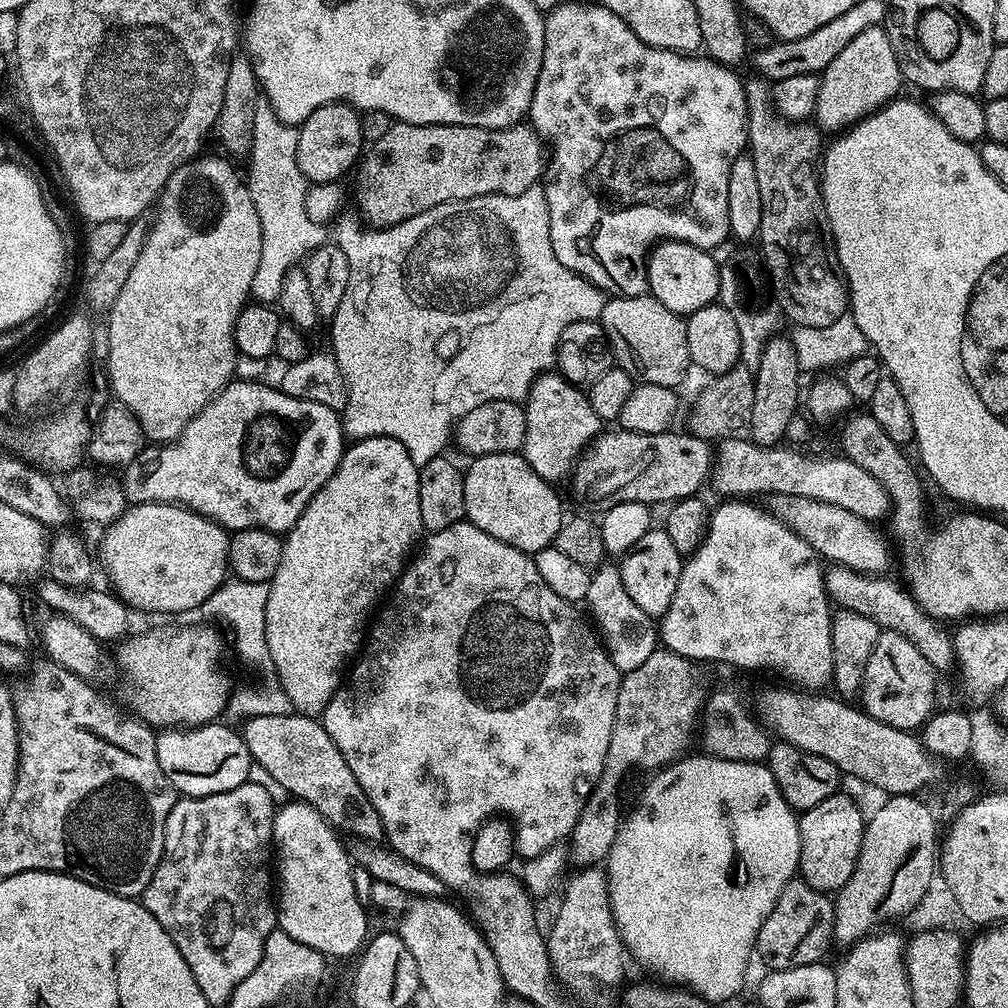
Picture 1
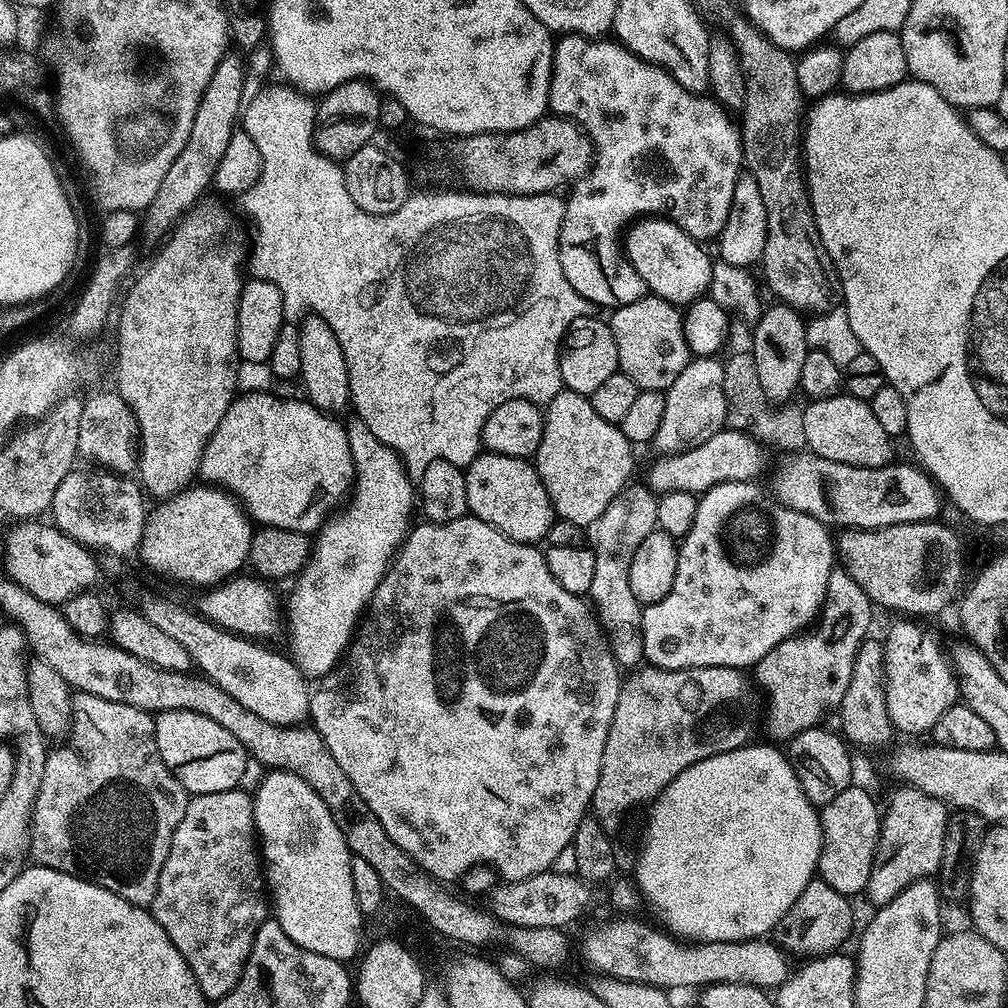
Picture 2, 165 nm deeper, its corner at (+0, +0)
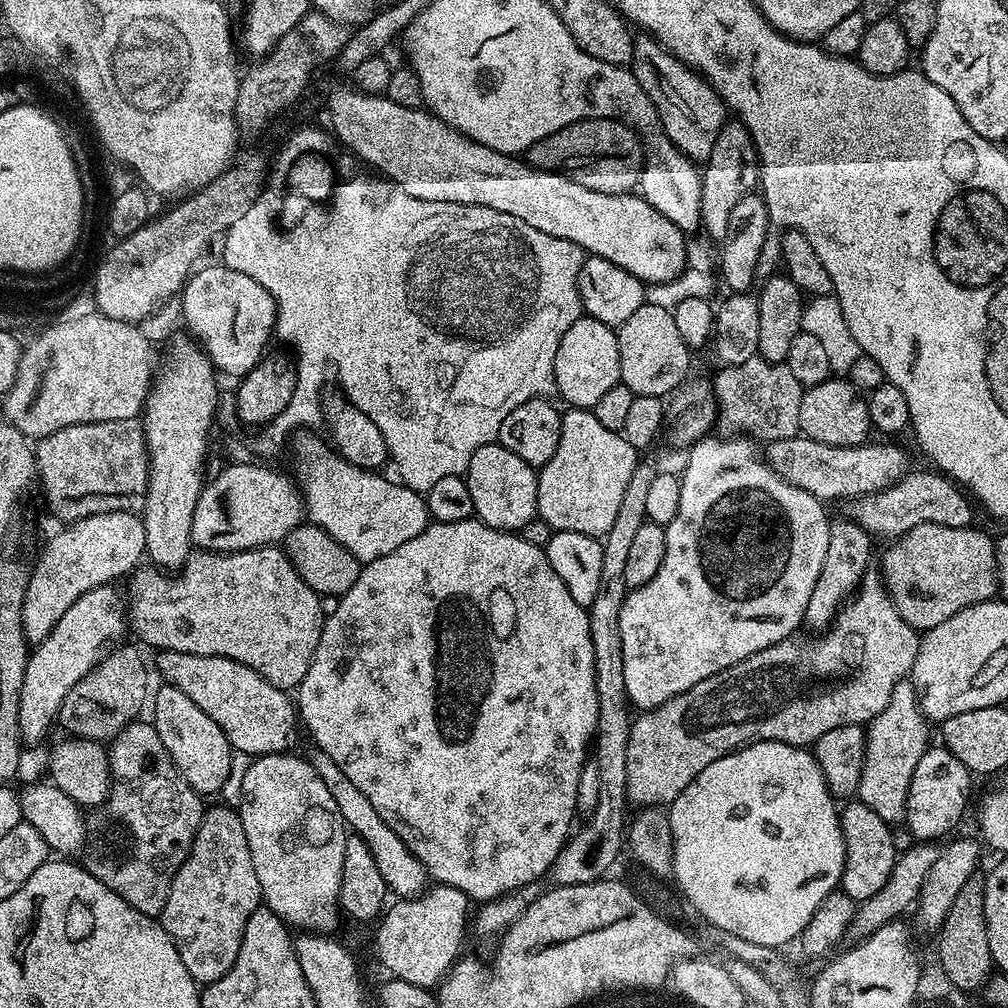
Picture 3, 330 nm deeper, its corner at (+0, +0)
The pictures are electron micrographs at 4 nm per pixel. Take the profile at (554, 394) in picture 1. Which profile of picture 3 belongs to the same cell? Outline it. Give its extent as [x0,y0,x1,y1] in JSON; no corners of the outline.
[536,407,638,538]

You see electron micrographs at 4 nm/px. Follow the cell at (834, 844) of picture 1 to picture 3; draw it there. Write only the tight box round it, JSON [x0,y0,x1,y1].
[839,802,898,902]

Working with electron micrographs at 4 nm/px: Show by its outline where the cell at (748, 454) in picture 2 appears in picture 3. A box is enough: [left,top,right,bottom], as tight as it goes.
[766,434,910,502]

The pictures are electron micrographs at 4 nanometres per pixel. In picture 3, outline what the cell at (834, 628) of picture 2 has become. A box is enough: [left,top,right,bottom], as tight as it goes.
[804,515,873,630]

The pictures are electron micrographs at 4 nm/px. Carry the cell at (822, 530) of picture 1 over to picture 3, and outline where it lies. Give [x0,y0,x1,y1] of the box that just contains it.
[882,524,997,630]

